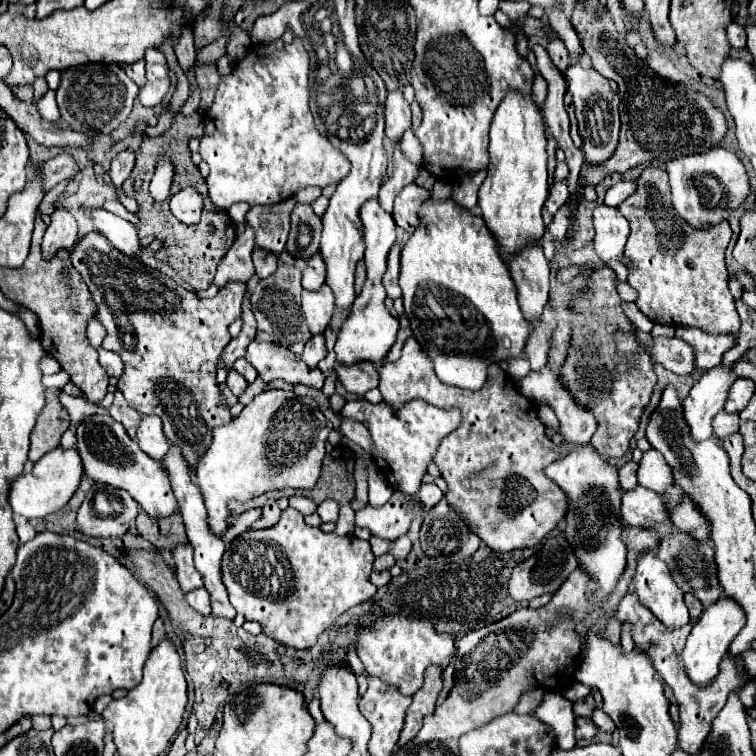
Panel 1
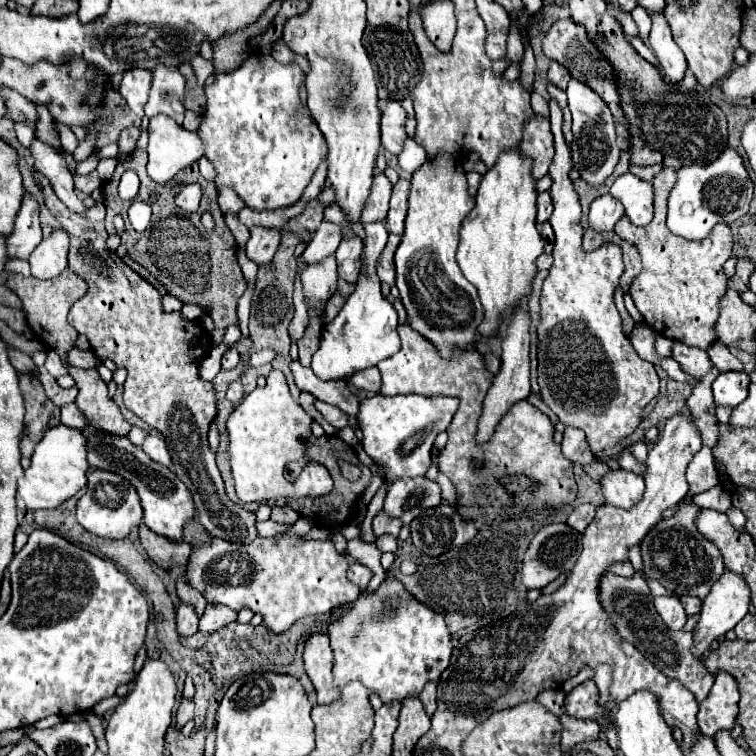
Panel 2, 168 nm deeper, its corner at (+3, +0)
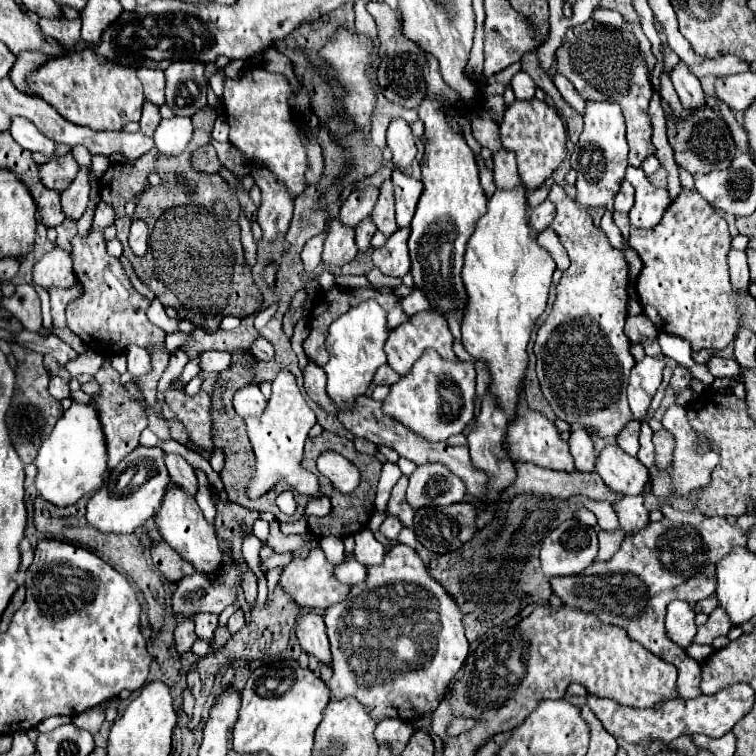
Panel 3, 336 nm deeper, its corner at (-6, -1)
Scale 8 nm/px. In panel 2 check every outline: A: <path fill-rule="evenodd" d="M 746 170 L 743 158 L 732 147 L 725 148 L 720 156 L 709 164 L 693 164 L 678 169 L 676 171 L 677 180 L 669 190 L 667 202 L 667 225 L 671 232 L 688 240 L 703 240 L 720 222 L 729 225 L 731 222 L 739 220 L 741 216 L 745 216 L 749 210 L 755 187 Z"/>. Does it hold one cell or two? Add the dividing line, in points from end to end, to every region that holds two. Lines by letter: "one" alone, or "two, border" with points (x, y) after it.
A: one

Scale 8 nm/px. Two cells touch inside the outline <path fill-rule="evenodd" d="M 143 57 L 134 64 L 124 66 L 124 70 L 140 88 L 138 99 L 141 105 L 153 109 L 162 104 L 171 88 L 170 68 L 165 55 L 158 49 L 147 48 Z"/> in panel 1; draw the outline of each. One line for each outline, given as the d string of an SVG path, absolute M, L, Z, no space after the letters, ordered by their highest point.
M147 48L145 56L146 83L139 89L138 99L144 108L153 109L162 104L171 88L170 68L165 55L158 49Z
M145 59L138 60L134 64L124 66L125 73L135 81L138 88L142 88L144 83L146 83L146 64Z

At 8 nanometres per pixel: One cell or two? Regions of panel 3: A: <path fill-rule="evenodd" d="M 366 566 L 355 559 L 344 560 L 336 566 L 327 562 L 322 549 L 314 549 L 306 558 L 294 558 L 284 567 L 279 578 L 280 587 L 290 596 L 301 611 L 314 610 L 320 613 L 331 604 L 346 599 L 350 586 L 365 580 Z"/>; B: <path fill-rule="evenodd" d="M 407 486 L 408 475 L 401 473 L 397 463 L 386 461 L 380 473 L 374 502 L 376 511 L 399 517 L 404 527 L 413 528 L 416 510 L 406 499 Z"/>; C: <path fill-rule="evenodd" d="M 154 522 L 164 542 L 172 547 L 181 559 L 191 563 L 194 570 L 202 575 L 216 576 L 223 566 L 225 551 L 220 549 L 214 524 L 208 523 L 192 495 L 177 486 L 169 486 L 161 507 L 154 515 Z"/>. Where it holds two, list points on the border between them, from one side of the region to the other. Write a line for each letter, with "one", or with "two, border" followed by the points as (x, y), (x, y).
A: two, border (335, 566), (331, 574), (340, 582), (349, 586)
B: two, border (403, 475), (390, 490), (386, 511)
C: one

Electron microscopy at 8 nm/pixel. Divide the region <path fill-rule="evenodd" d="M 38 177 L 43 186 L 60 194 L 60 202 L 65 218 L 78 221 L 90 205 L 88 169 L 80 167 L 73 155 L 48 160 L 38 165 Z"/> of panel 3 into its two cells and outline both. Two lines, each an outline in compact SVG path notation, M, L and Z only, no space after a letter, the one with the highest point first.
M71 154L38 165L38 177L43 186L59 194L70 187L79 171L80 166Z
M81 166L70 187L60 194L61 207L66 219L77 222L85 214L87 206L90 205L91 183L88 169Z

